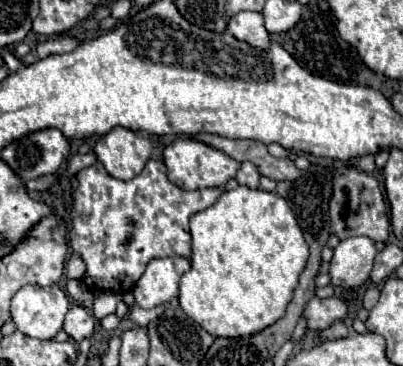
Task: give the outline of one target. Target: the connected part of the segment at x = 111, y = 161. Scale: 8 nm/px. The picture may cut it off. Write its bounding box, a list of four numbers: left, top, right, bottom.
[95,126,151,180]

